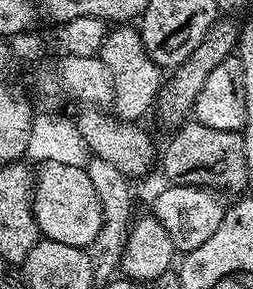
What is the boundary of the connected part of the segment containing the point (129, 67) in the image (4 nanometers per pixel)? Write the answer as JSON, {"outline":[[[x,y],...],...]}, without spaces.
{"outline":[[[129,22],[110,27],[106,31],[99,55],[113,75],[112,111],[121,120],[140,121],[140,116],[147,115],[156,105],[163,83],[163,69],[145,49],[140,31]]]}

